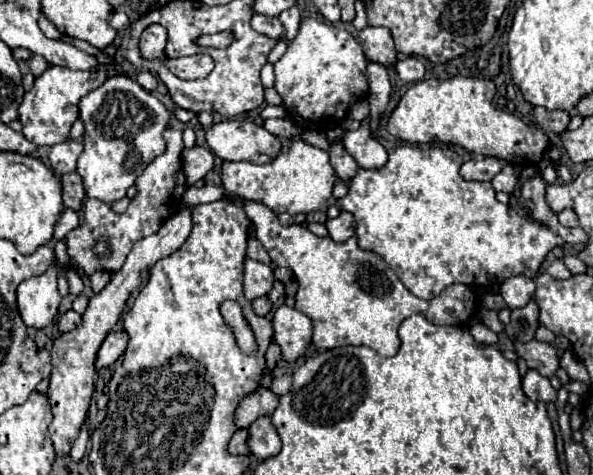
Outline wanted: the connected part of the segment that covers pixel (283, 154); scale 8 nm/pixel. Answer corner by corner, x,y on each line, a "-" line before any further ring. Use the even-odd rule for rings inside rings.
300,137
282,139
282,149
278,157
270,163
256,165
248,161
232,163
226,161
222,165
222,185
226,191
262,203
274,213
310,213
310,211
326,211
328,205
334,203
332,197
332,185
336,181
336,173
332,169
330,173
330,161
328,153
308,145

